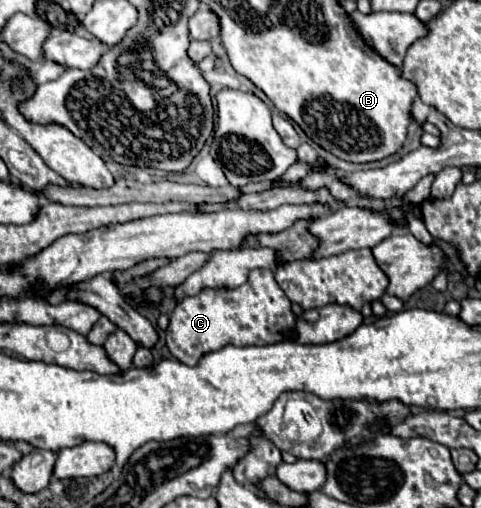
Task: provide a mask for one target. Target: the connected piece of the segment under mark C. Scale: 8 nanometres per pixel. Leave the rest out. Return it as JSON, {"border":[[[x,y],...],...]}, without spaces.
{"border":[[[253,269],[249,273],[247,283],[237,287],[237,289],[205,289],[195,297],[185,297],[183,301],[179,301],[175,311],[171,313],[165,339],[167,339],[169,351],[175,359],[179,359],[185,365],[197,365],[197,361],[205,353],[217,351],[225,345],[237,345],[237,347],[271,345],[271,343],[289,339],[285,335],[285,331],[293,329],[293,325],[295,325],[295,315],[291,313],[291,301],[287,299],[287,295],[277,285],[273,273],[269,273],[269,269]]]}

